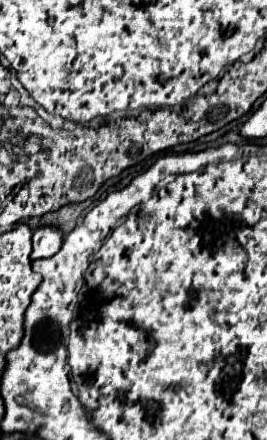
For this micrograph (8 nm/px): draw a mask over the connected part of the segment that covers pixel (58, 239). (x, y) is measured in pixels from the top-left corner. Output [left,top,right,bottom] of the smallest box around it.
[32,225,64,259]

